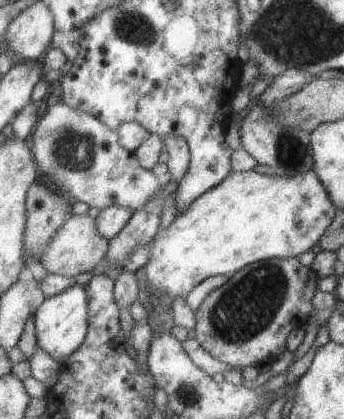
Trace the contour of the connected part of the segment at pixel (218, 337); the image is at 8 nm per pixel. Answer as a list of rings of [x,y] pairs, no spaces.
[[[298,258],[265,259],[251,262],[228,275],[227,281],[211,290],[194,311],[194,331],[201,351],[235,369],[262,367],[271,364],[285,351],[285,338],[291,329],[301,327],[312,310],[311,296],[319,279],[311,268],[301,265]]]

